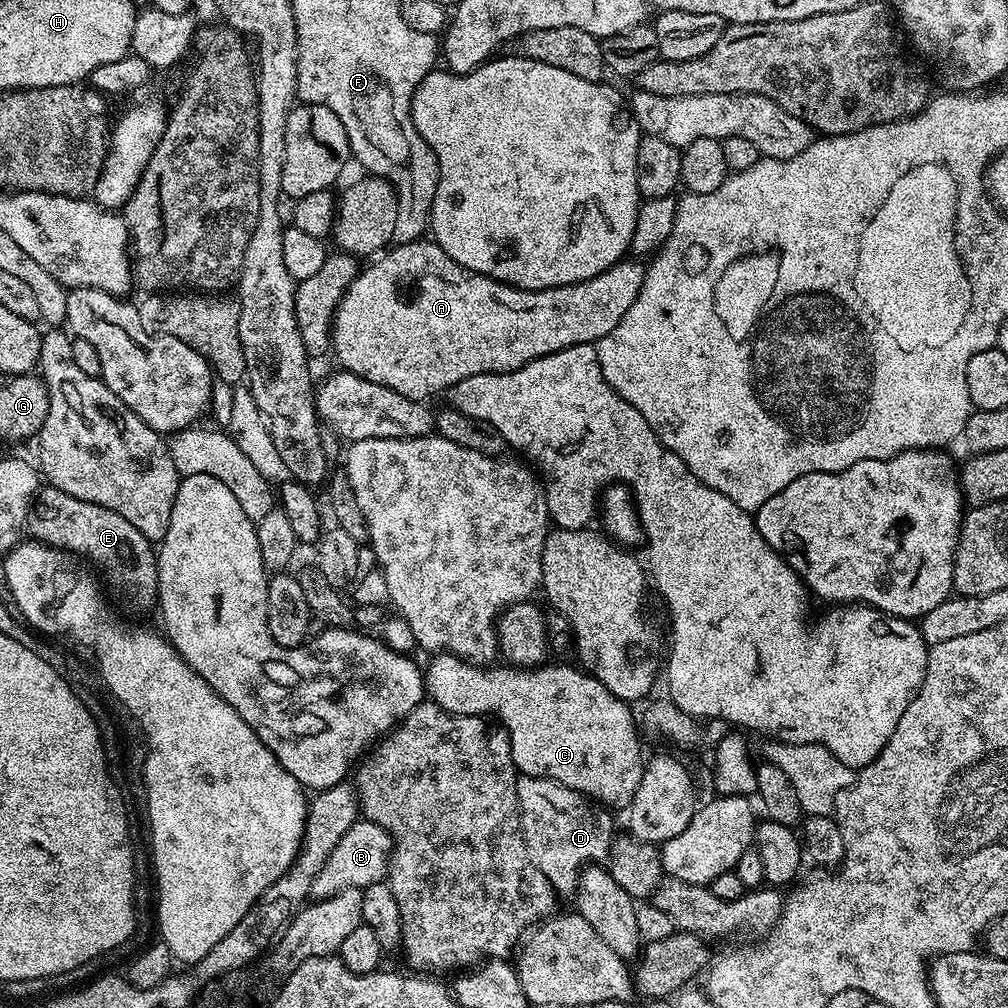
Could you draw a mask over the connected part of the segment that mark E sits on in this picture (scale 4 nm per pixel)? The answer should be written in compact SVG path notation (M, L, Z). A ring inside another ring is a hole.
M44 486L32 498L26 532L31 539L51 544L53 548L63 548L77 557L87 558L93 565L101 564L108 571L109 578L118 587L125 588L138 603L148 604L151 600L153 603L157 599L157 549L153 541L147 540L138 526L130 526L122 514L114 514L114 510L106 510L106 506L82 502L82 498L74 498L62 490Z

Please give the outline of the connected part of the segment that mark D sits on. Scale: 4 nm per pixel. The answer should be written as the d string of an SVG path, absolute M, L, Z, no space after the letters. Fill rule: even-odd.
M520 774L516 777L516 789L520 829L530 858L536 863L538 870L546 874L556 893L561 897L571 897L579 889L585 869L609 859L614 839L612 820L607 816L609 813L597 810L587 796L562 786L557 780Z

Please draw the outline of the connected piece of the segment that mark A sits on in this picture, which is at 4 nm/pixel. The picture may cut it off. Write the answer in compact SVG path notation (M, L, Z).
M421 238L409 244L389 247L383 255L376 259L371 261L373 264L365 272L363 269L354 278L354 282L348 287L338 306L336 317L332 320L331 351L333 353L336 351L337 358L344 363L341 365L347 371L353 372L354 375L366 378L370 382L378 382L382 386L390 386L390 390L398 390L398 394L406 394L406 398L411 400L425 402L431 401L431 396L436 396L439 392L440 395L447 393L448 389L454 387L458 382L462 382L462 378L474 378L478 374L513 372L538 358L554 354L558 350L566 350L570 346L579 344L595 344L596 341L606 338L606 334L610 334L610 330L614 330L614 326L618 326L618 322L622 322L626 310L630 310L630 306L634 306L634 302L642 290L646 271L645 265L639 259L625 258L617 260L614 266L610 266L602 274L598 274L586 282L554 286L546 290L526 290L503 284L494 278L478 274L474 270L466 270L466 266L454 262L454 258L450 258L450 254L446 254L446 250L442 250L442 246L438 246L431 238Z

